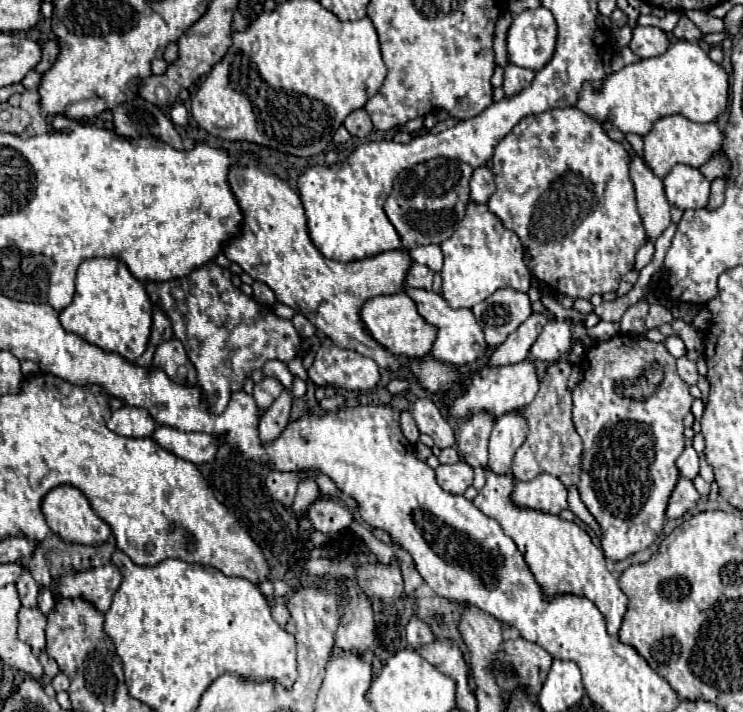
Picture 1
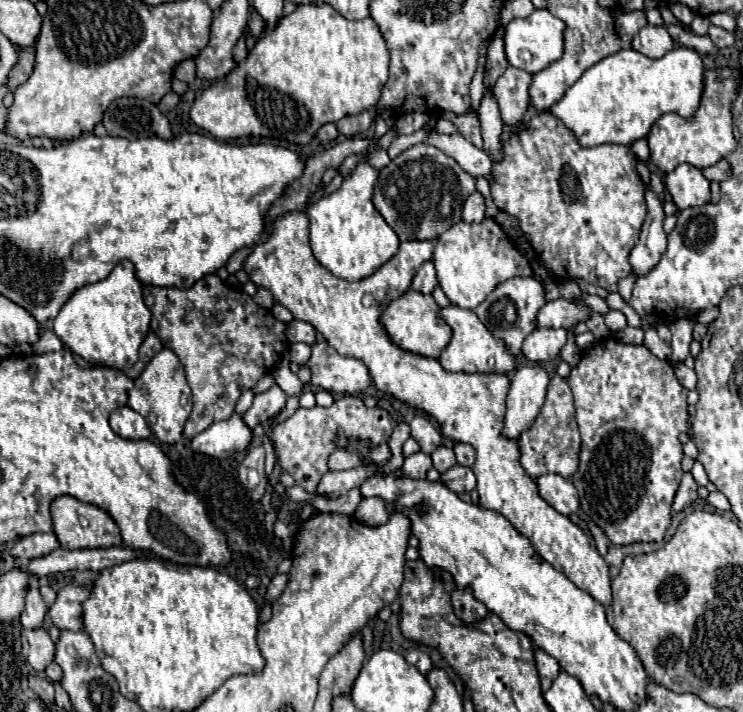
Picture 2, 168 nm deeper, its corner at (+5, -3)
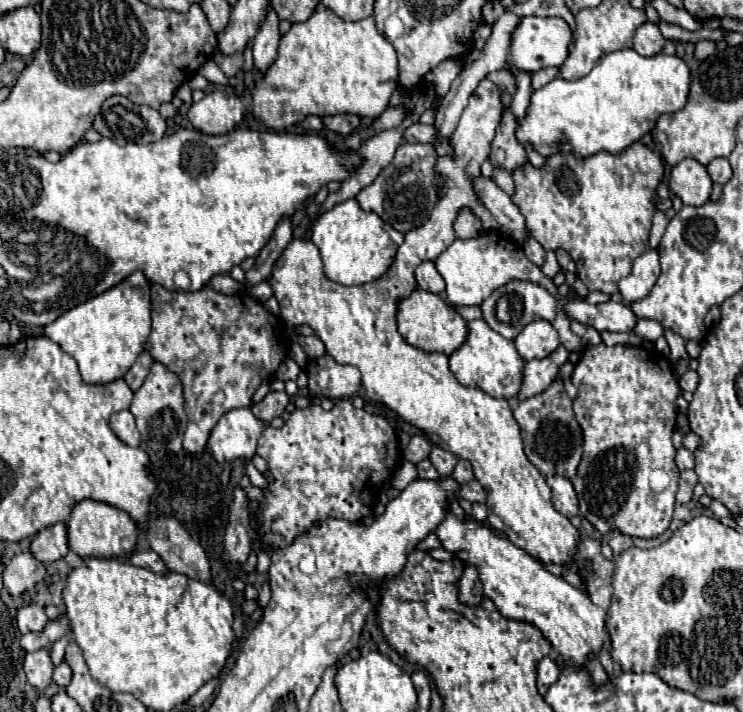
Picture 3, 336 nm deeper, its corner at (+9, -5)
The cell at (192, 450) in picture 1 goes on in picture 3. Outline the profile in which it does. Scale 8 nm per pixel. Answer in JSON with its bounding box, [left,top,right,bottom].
[208,409,264,461]

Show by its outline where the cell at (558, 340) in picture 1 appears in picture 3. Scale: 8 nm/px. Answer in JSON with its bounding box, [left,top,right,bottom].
[514,321,558,359]

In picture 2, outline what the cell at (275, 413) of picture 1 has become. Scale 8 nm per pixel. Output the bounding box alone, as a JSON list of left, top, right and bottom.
[238,447,268,499]

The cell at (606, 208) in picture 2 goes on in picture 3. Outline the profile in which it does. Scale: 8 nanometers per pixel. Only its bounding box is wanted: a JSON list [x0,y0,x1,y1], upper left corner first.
[512,141,664,295]

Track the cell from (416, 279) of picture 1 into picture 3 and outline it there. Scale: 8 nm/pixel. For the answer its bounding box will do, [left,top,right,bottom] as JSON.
[416,261,446,295]

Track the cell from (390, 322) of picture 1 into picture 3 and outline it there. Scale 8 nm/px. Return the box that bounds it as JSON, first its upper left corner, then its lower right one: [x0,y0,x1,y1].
[398,289,468,355]

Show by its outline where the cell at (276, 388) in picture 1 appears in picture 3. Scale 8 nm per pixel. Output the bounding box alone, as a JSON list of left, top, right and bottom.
[252,391,290,421]

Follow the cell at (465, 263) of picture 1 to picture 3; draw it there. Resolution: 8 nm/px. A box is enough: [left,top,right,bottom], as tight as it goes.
[436,231,580,351]

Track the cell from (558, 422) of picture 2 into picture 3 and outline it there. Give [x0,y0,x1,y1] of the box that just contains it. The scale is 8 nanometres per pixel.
[514,379,582,479]

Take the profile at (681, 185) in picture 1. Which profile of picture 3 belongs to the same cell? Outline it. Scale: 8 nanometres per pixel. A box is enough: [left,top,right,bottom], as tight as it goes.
[670,157,712,207]

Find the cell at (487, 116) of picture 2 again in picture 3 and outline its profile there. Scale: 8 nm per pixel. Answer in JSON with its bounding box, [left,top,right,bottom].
[494,167,514,197]

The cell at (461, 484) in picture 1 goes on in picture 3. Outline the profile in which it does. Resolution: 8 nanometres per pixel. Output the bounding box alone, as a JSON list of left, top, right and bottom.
[460,481,486,503]

